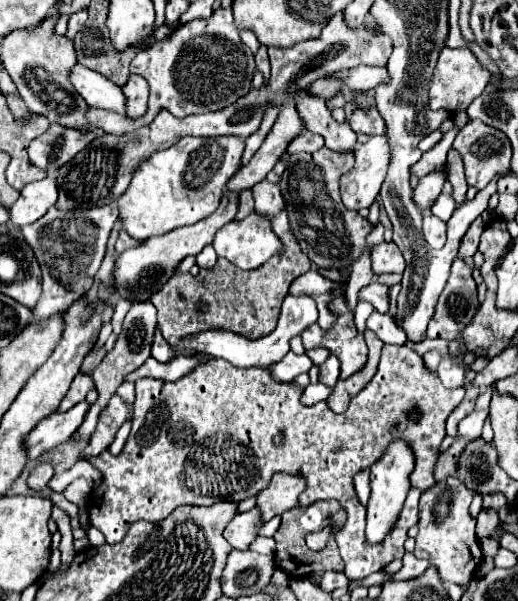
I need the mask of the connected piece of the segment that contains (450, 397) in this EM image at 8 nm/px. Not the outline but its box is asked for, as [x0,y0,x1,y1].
[85,345,465,579]

